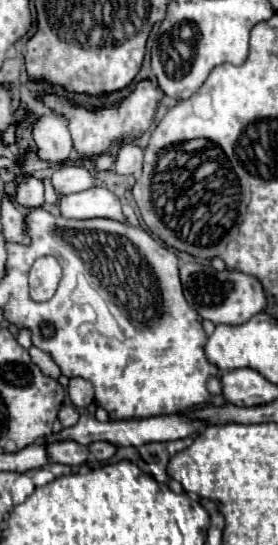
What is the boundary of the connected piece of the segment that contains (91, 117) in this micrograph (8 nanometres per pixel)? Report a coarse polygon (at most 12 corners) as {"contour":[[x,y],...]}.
{"contour":[[151,80],[119,106],[87,110],[69,100],[43,104],[69,122],[85,158],[149,128],[163,92]]}

